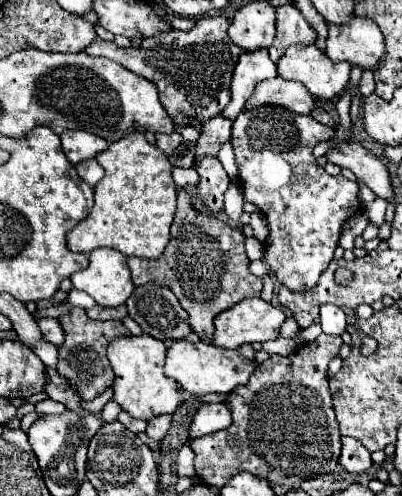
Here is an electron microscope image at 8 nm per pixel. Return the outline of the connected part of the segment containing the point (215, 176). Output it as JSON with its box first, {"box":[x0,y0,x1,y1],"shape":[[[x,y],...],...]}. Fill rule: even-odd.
{"box":[193,161,231,213],"shape":[[[195,161],[193,167],[199,175],[199,183],[197,183],[199,199],[205,203],[209,211],[219,213],[223,209],[223,195],[231,185],[231,179],[227,177],[219,161]]]}

